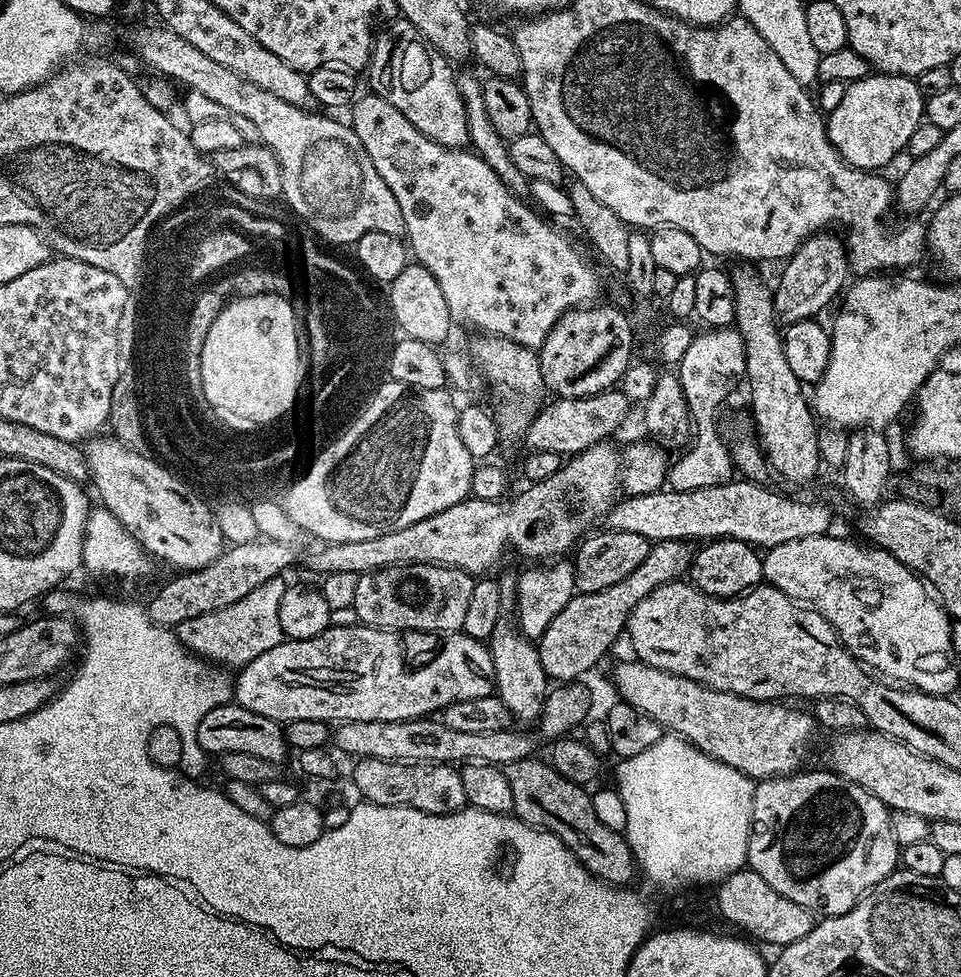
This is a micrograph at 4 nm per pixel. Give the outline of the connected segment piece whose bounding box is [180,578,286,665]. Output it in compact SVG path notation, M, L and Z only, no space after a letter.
M275 578L262 582L233 605L182 621L184 637L180 641L201 657L213 656L216 660L226 660L230 664L238 662L237 664L246 665L254 658L258 658L258 654L274 650L274 646L278 646L286 638L280 625L282 594L286 591L286 584L281 580Z

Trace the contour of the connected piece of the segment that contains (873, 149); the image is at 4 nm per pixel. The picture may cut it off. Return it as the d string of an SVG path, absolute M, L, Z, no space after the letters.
M869 74L845 87L842 102L826 116L829 143L845 164L865 170L884 170L910 142L910 134L925 119L926 98L910 76Z

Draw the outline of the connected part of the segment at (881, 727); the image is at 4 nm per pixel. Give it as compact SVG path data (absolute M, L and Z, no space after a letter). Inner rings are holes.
M673 582L670 584L663 584L657 588L651 589L642 598L642 602L638 602L635 609L633 609L631 616L628 617L626 625L626 636L632 639L632 648L636 651L635 659L641 664L649 664L651 668L657 668L663 672L672 672L676 676L685 676L691 680L696 681L698 684L704 685L705 688L715 688L718 692L732 692L735 696L744 696L747 700L763 700L765 702L776 702L781 698L780 696L788 695L792 696L795 692L801 692L804 696L812 696L811 698L823 698L826 696L835 696L837 698L847 698L849 701L857 702L857 705L862 713L865 721L869 720L871 727L875 731L883 734L885 737L892 740L900 740L908 748L912 748L915 752L921 752L922 750L922 732L918 732L916 728L912 728L892 706L888 706L886 702L882 702L880 698L868 693L865 684L862 682L866 675L865 669L862 668L856 671L857 661L853 659L853 655L850 652L846 656L844 654L848 650L847 648L840 652L840 649L844 647L837 647L836 643L840 641L834 629L826 622L826 618L822 618L817 614L813 608L809 608L804 604L791 600L784 592L779 592L778 589L771 586L757 586L747 594L741 594L735 598L717 598L714 596L707 596L704 592L701 592L699 588L693 586L688 582Z

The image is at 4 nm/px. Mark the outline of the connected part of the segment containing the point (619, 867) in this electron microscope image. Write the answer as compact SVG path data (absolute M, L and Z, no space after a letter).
M529 758L506 765L509 788L513 795L511 811L528 824L549 832L561 831L564 825L568 836L565 843L587 868L613 886L625 885L634 872L634 857L628 841L621 833L608 829L594 812L592 797L581 785L567 780L551 763Z

